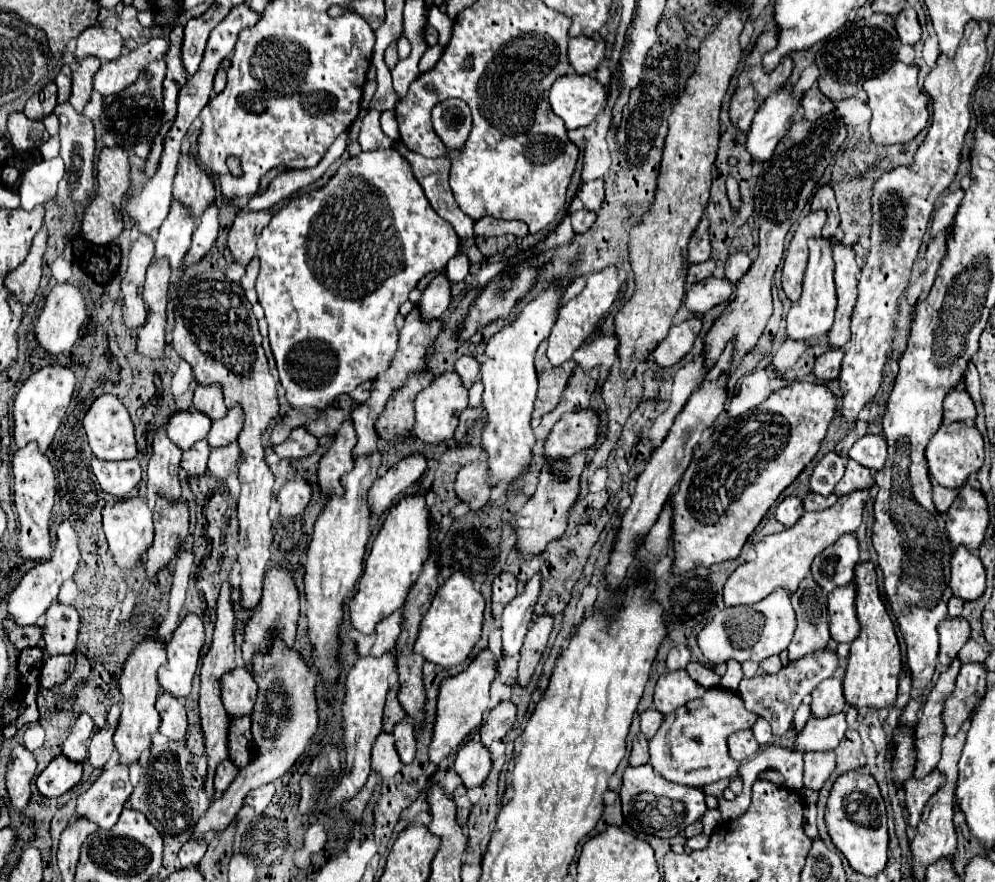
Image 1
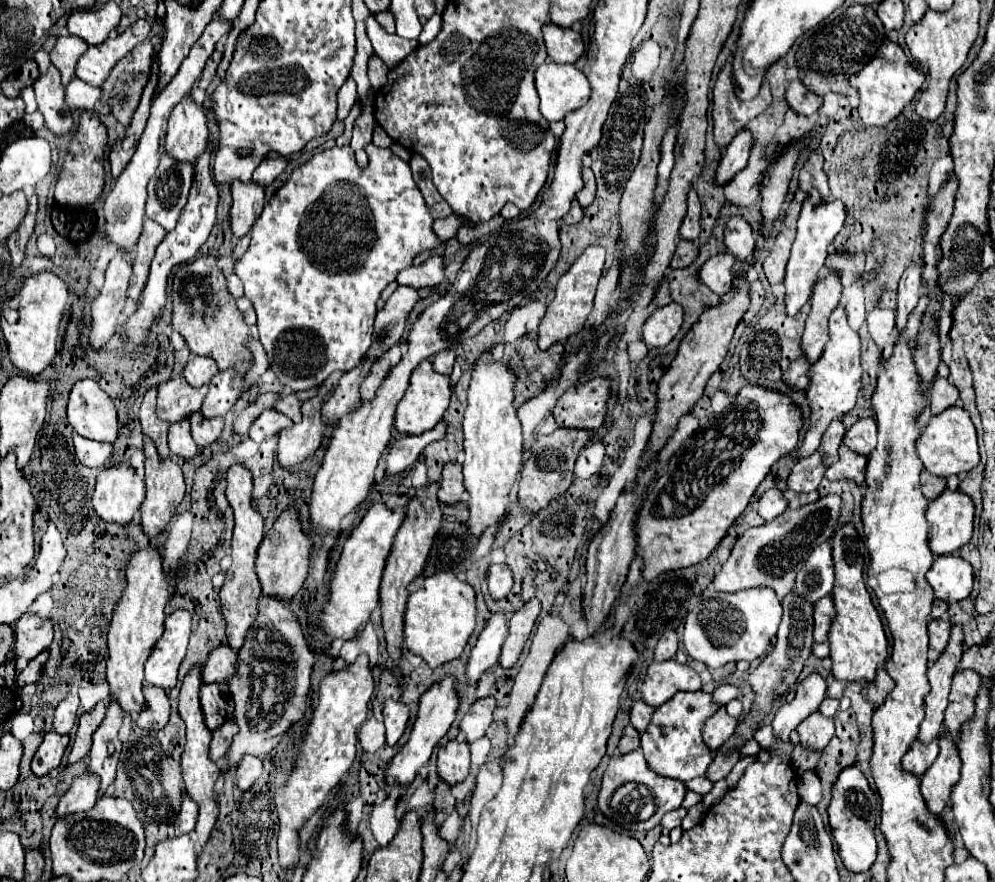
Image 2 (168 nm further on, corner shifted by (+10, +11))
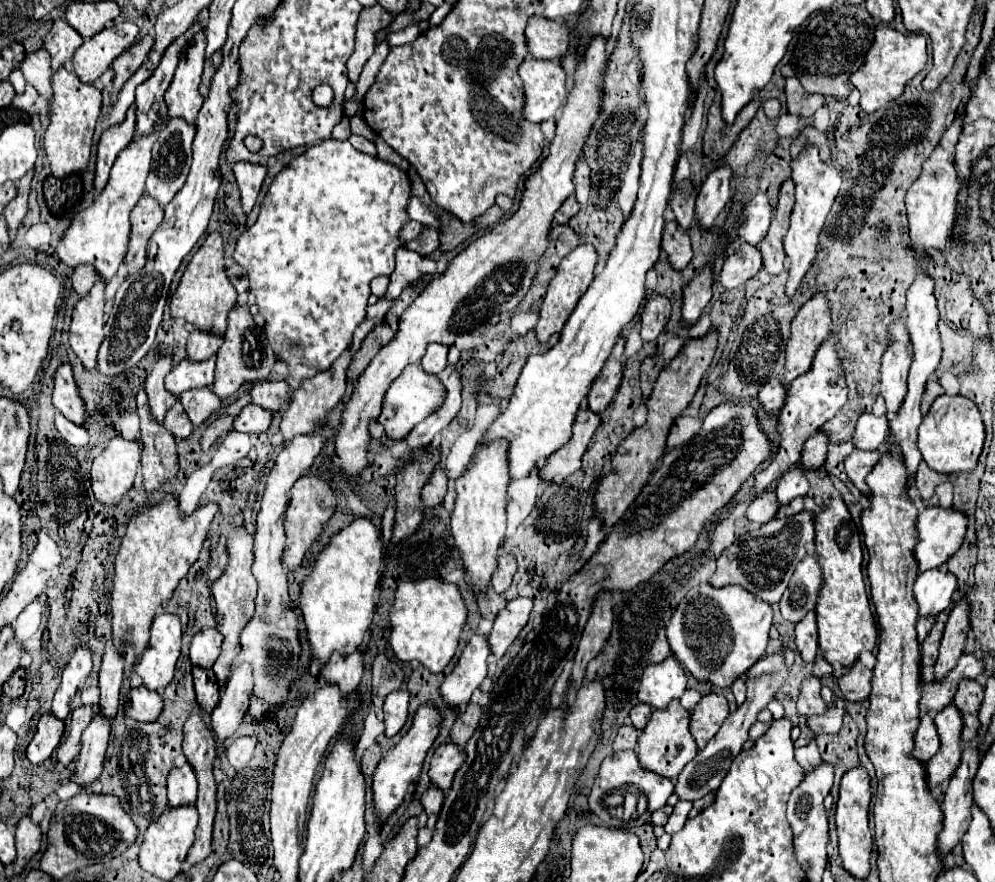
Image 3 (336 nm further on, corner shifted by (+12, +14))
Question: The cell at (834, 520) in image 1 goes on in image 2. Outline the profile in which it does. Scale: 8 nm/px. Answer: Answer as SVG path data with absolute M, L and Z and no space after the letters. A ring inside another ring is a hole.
M827 495L795 511L787 509L777 519L745 531L737 539L729 559L721 565L721 571L715 575L713 579L715 589L735 593L751 587L771 587L775 595L783 599L787 593L793 591L795 575L801 569L801 563L805 563L809 551L813 551L813 547L833 537L839 525L839 507L841 507L841 497Z

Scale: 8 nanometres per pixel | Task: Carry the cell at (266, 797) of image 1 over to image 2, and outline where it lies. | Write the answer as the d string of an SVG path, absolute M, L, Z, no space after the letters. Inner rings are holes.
M245 755L237 767L237 787L241 791L247 791L255 783L255 779L261 775L261 771L263 771L261 759L253 755Z

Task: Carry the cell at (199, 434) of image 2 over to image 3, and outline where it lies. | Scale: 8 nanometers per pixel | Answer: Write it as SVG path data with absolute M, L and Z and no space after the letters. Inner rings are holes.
M201 388L201 390L189 390L179 396L189 420L193 426L201 426L203 422L209 420L213 412L219 410L221 400L213 394L211 388Z

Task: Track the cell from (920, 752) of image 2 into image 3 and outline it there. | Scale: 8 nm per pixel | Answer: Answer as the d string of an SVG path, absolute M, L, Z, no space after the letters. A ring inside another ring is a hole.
M923 714L919 728L915 732L915 748L913 748L911 756L925 764L929 758L933 758L937 754L937 750L939 750L939 736L937 736L935 724L929 714Z

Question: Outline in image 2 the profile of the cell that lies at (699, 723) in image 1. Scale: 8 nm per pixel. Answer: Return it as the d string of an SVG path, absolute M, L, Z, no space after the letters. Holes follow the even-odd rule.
M705 691L693 693L677 693L669 703L663 703L655 709L653 719L645 733L641 735L641 751L647 759L647 765L663 777L671 777L677 781L689 781L693 777L701 777L709 763L713 761L713 751L709 751L701 739L701 727L713 711L717 711L717 703L709 699Z

